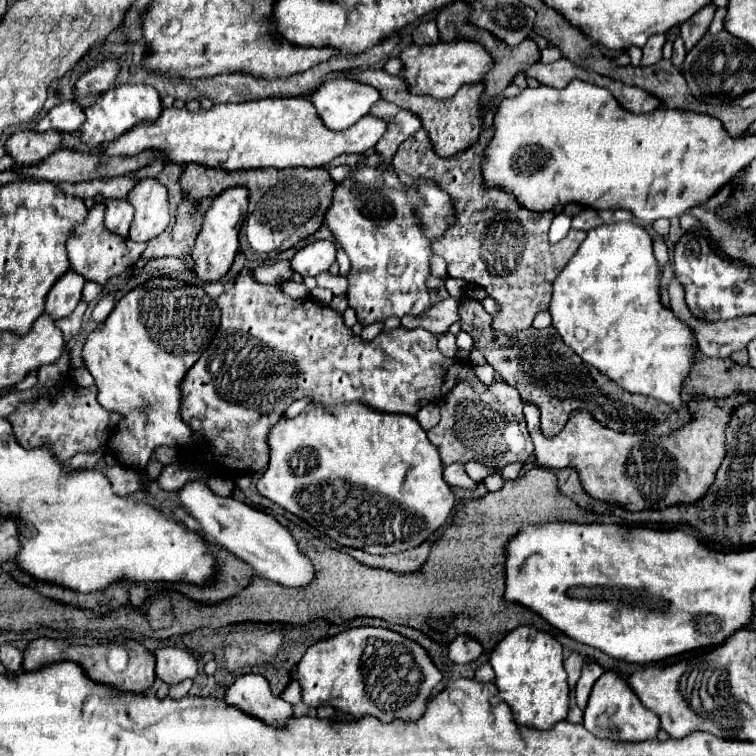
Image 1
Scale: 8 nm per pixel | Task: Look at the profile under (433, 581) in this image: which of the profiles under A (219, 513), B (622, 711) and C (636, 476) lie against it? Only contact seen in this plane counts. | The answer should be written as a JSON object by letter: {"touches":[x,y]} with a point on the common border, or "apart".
{"A":{"touches":[301,552]},"B":{"touches":[616,672]},"C":{"touches":[545,467]}}

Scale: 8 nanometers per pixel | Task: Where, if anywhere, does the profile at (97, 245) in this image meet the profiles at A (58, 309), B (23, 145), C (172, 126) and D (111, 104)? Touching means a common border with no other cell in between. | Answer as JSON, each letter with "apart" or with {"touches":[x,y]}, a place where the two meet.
{"A":{"touches":[79,273]},"B":"apart","C":"apart","D":"apart"}

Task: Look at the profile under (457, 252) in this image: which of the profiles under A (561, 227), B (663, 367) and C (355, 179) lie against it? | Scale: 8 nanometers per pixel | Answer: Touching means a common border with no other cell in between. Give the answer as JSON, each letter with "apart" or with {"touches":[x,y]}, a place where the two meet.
{"A":{"touches":[548,232]},"B":{"touches":[563,268]},"C":{"touches":[441,188]}}

